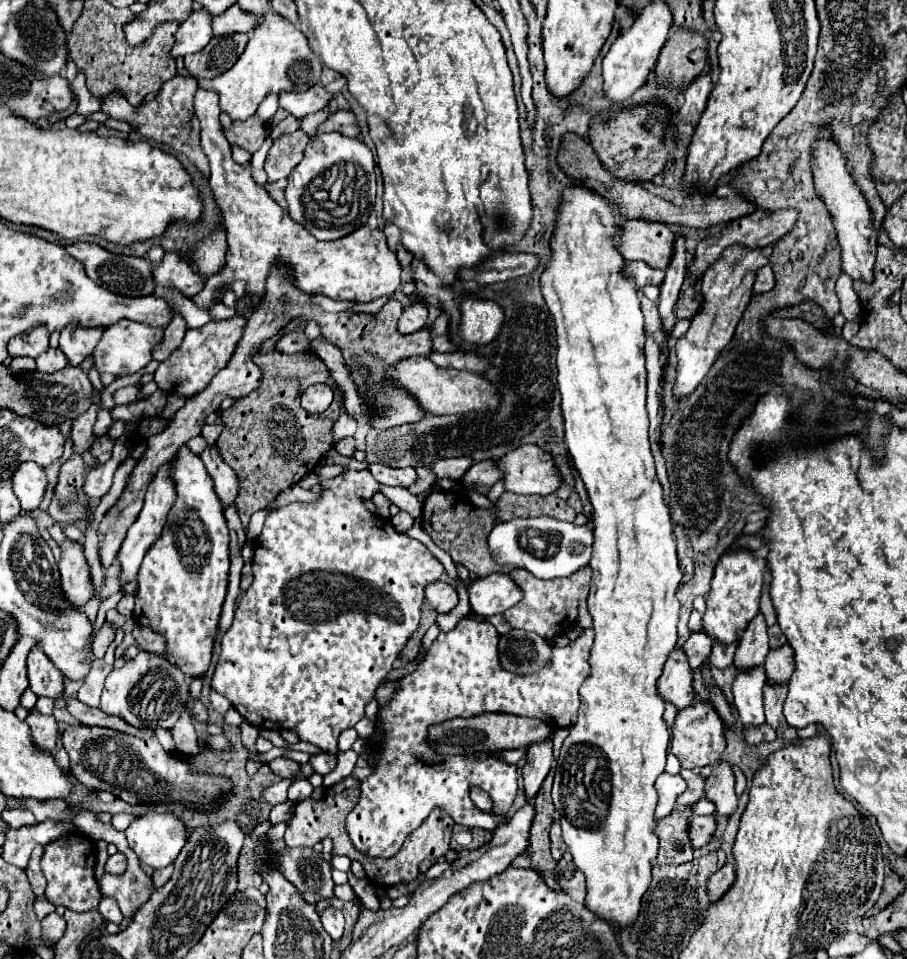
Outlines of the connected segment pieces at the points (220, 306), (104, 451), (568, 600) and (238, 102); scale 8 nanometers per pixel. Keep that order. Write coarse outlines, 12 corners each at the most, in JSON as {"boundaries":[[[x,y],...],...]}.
{"boundaries":[[[222,301],[209,309],[212,318],[228,319],[236,314],[234,308]],[[97,439],[90,452],[103,464],[111,458],[114,442]],[[591,569],[563,579],[511,573],[525,597],[505,619],[543,639],[563,635],[587,599]],[[265,13],[237,63],[215,79],[231,119],[269,93],[307,91],[321,59],[289,19]]]}

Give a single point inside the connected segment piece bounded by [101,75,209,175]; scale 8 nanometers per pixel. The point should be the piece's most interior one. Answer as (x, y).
(170, 119)

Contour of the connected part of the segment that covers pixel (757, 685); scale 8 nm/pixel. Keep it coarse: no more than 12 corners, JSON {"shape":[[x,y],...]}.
{"shape":[[737,669],[733,699],[743,725],[763,725],[765,669]]}

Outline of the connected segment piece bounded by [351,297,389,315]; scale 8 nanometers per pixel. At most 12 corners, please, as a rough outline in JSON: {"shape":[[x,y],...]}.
{"shape":[[379,297],[369,303],[356,303],[353,312],[374,315],[381,311],[389,297]]}

